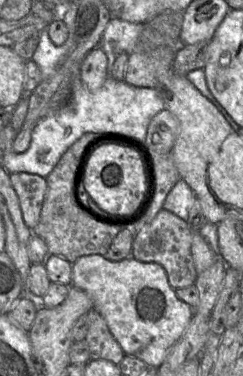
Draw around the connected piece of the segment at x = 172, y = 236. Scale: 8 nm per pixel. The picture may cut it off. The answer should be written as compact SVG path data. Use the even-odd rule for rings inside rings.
M162 209L151 221L136 228L131 257L141 262L161 265L173 289L186 288L195 284L199 276L192 256L192 239L193 232L187 221Z

